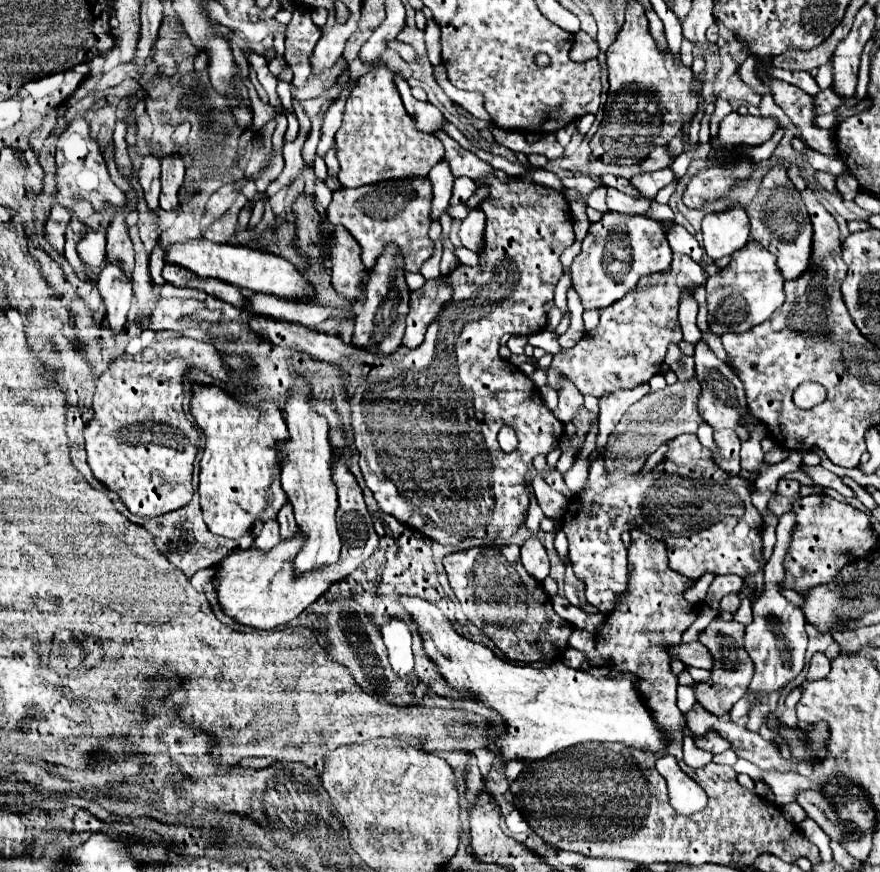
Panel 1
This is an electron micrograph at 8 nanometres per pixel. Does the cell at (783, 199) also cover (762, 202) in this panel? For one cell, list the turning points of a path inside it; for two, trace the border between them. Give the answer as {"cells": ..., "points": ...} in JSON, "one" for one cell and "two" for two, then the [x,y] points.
{"cells":"one","points":[[763,205]]}

